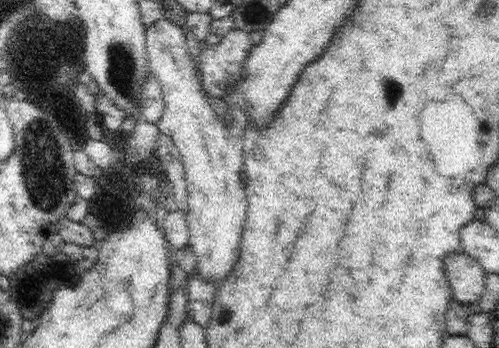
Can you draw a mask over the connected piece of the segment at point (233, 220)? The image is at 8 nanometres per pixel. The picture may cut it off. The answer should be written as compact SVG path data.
M160 19L146 26L146 50L151 74L161 85L166 109L158 122L160 134L173 141L186 172L189 208L187 227L198 258L196 269L207 279L219 281L232 272L242 238L246 195L241 183L244 156L241 143L229 132L207 101L201 75L187 50L183 30Z

